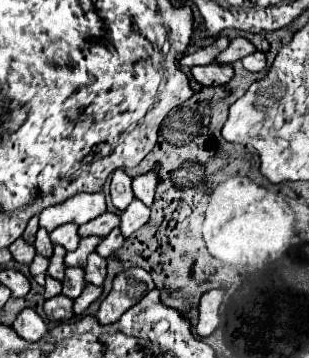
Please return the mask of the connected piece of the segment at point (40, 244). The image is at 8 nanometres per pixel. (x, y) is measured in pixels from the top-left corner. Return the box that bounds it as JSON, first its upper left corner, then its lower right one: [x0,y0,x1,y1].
[35,227,53,257]

